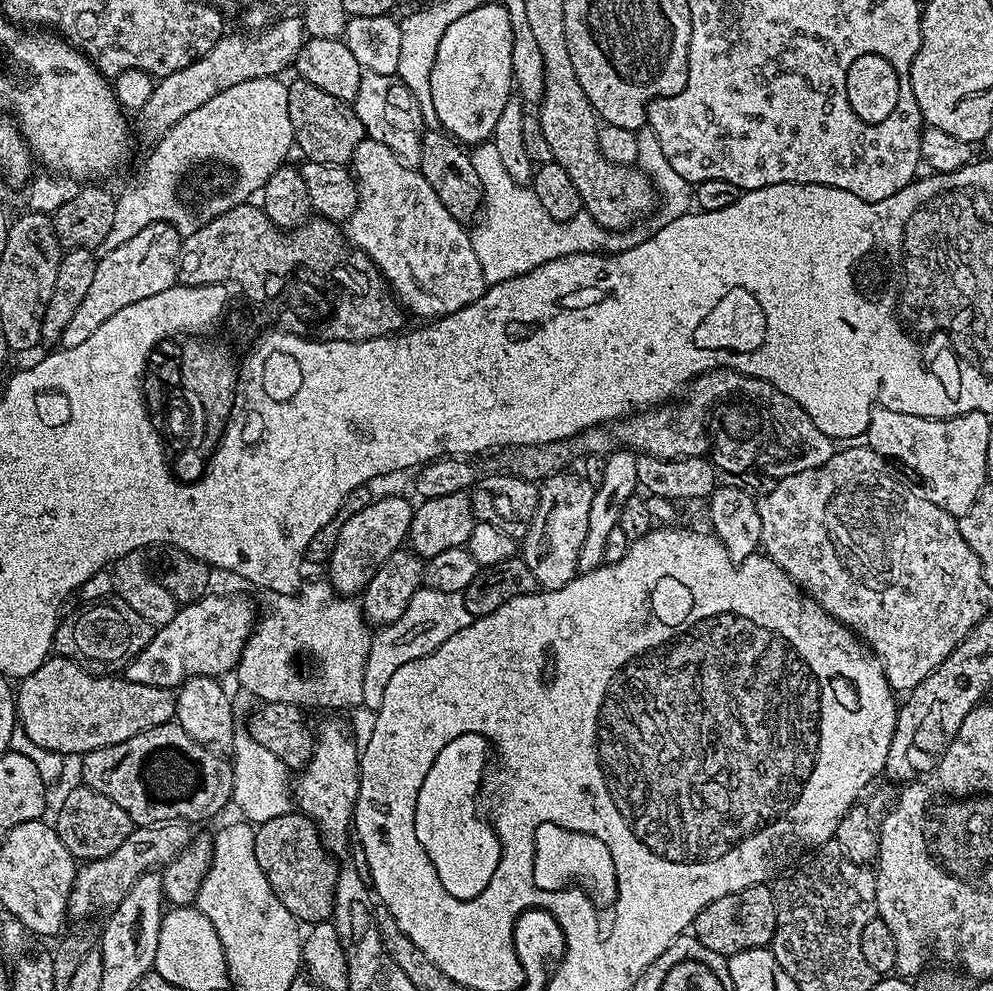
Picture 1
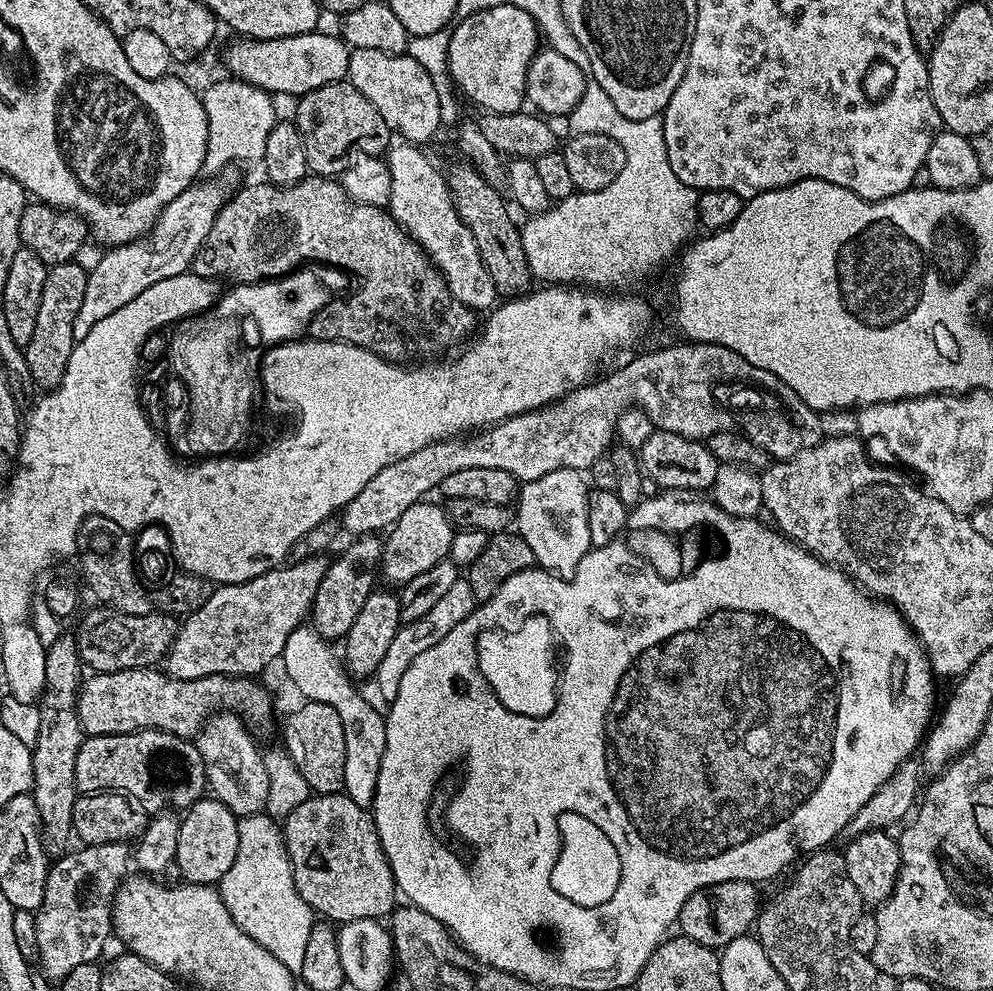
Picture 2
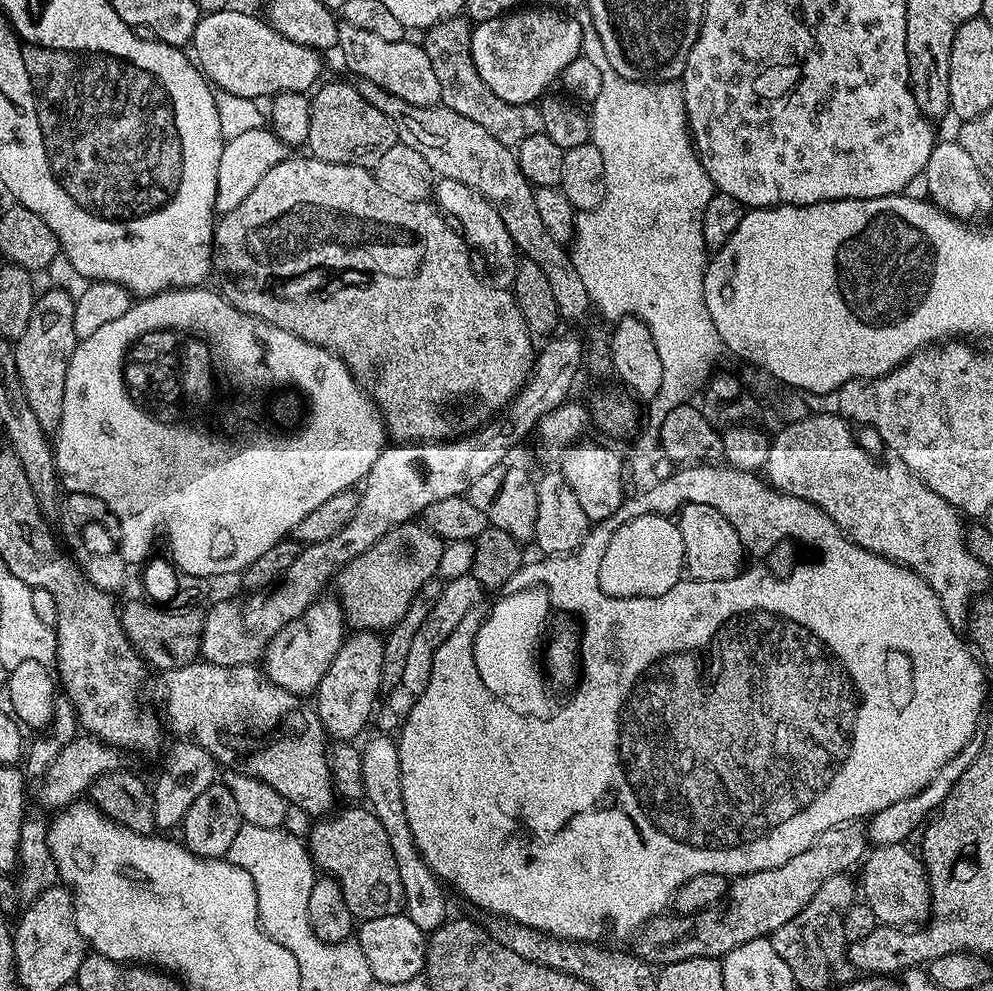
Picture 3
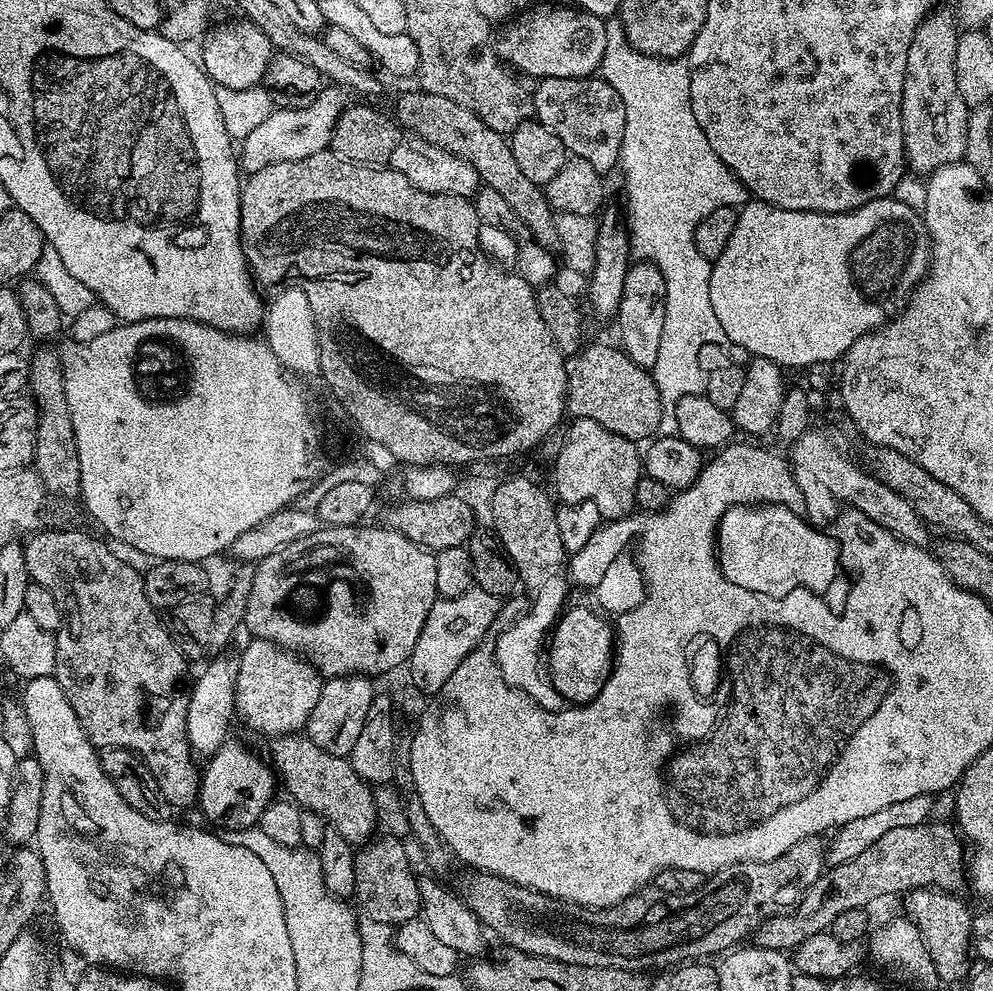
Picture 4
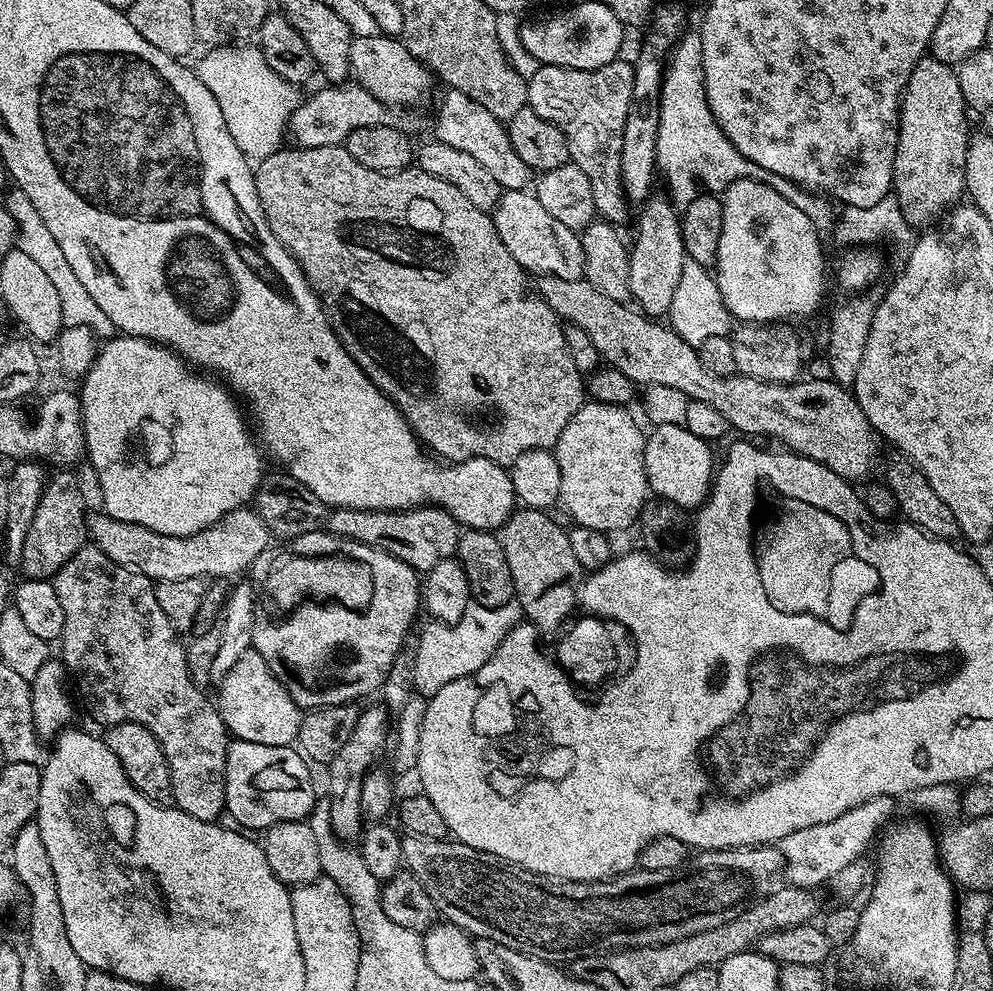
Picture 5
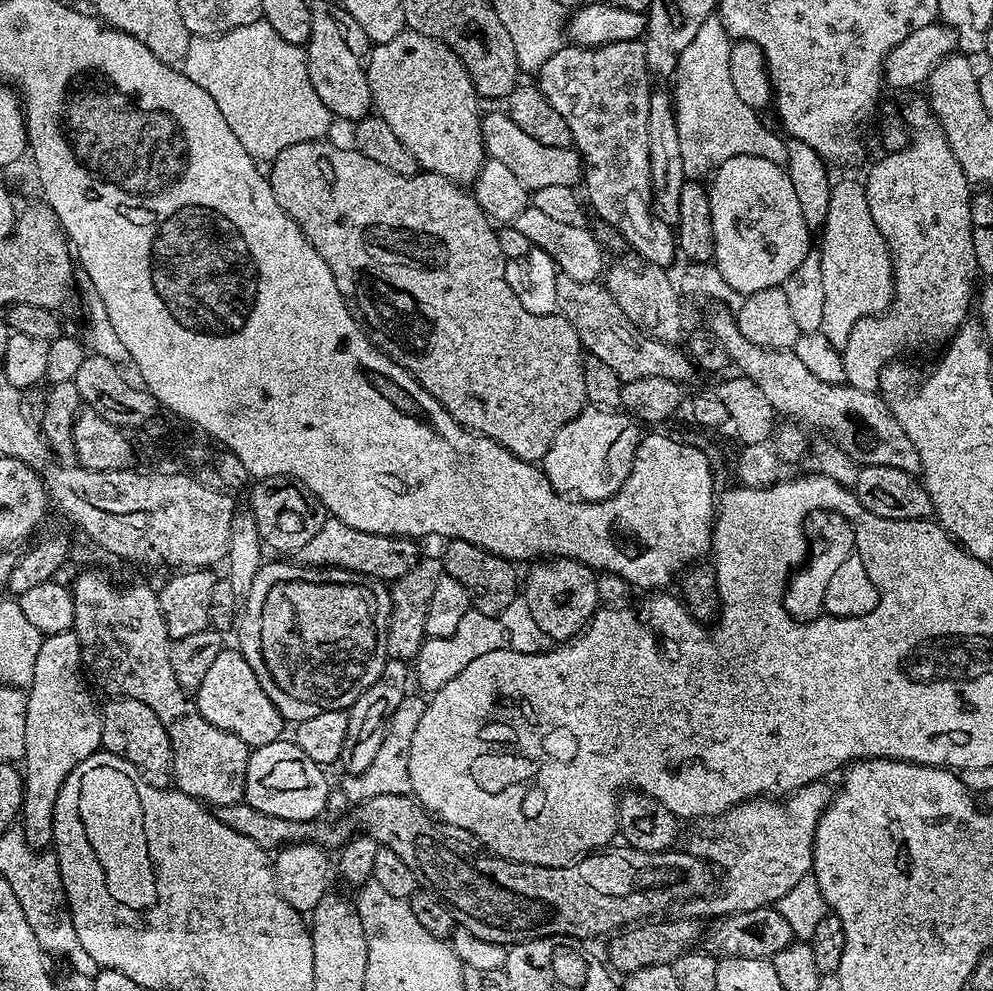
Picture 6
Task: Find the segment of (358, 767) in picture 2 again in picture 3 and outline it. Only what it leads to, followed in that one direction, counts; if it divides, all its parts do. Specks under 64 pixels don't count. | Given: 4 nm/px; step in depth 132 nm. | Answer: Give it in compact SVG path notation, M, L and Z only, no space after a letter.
M384 734L372 735L361 745L360 765L362 766L363 788L365 801L375 814L390 841L390 848L398 864L398 874L401 875L404 914L414 922L425 934L440 928L449 919L448 900L444 897L445 889L441 881L432 873L430 866L422 858L422 854L414 842L407 821L405 803L402 799L401 760L397 741Z

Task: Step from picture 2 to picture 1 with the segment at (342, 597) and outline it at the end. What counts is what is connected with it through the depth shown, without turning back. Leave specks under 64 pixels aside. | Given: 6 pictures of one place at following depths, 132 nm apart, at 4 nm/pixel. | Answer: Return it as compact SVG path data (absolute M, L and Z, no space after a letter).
M384 496L381 500L380 497L373 499L372 503L362 510L358 510L358 514L349 516L344 520L342 530L338 530L338 542L334 542L334 554L330 554L326 565L326 571L328 571L326 580L336 593L346 597L355 597L357 594L363 593L370 578L374 578L378 566L382 566L382 562L386 562L386 558L390 558L390 554L399 550L407 541L413 511L413 501L408 501L406 497Z

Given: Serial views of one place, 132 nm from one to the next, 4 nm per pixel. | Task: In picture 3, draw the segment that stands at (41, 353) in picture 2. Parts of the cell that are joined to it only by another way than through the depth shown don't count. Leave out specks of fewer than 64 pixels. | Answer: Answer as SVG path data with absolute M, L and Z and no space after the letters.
M48 286L45 289L45 292L43 289L37 295L32 305L30 322L26 322L26 330L22 330L22 334L14 342L14 347L18 378L22 382L26 402L30 402L30 410L34 410L44 433L52 434L60 427L68 367L78 341L74 334L75 299L61 288Z

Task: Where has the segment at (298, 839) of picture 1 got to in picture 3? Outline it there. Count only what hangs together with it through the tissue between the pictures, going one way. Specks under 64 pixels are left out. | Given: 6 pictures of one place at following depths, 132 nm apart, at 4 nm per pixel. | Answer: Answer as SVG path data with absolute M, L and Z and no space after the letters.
M344 806L340 813L329 815L319 822L313 823L307 837L308 851L312 853L312 863L321 873L332 876L342 886L342 894L346 898L346 906L350 906L350 914L357 921L370 918L386 918L386 914L400 912L404 907L404 896L401 875L385 827L375 814L364 806Z

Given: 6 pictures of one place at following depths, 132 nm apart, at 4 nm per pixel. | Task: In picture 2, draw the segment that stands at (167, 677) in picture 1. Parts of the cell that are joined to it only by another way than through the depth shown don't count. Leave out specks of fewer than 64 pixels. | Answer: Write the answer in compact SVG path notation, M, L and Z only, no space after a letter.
M327 555L311 556L272 568L266 574L241 584L219 585L212 591L206 604L200 610L190 613L177 627L172 649L162 661L168 675L179 680L207 676L259 677L263 668L268 668L281 659L287 638L309 619L312 603L318 594L318 582L322 582L329 563Z

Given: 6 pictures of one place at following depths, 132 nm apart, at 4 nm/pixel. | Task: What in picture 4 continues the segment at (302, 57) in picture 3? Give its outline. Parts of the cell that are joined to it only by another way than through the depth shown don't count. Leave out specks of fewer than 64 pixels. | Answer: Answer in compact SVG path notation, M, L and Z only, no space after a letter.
M239 18L229 24L220 24L209 27L199 45L199 63L213 85L221 88L254 88L263 81L266 66L272 61L274 49L270 38L258 30L251 20Z

